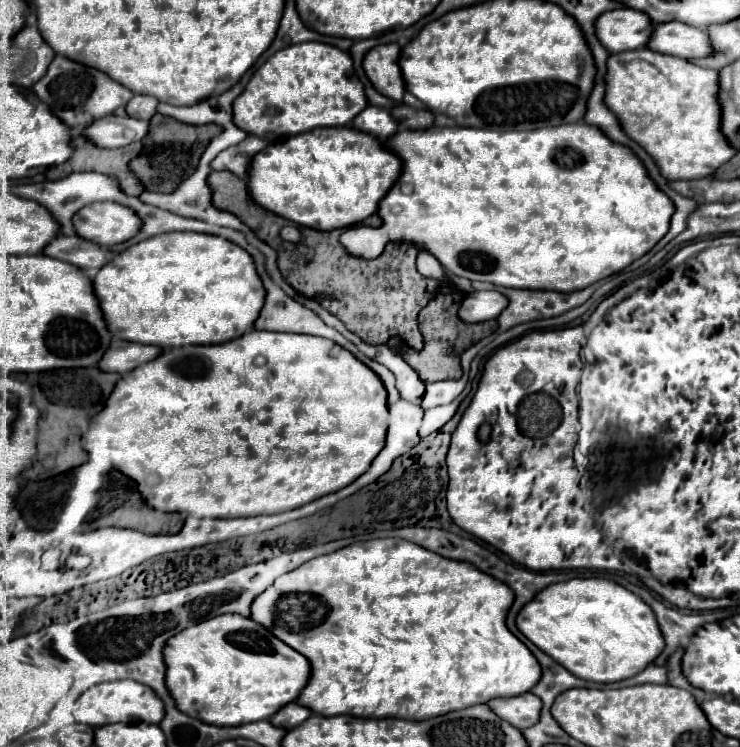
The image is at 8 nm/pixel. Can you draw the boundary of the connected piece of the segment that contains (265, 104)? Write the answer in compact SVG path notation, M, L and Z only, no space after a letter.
M304 42L276 52L250 78L246 90L234 100L234 124L248 134L278 140L320 126L348 126L368 106L348 52L324 44Z

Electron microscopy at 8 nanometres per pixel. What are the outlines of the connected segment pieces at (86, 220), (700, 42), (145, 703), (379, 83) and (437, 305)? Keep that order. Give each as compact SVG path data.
M94 202L74 216L78 236L100 246L114 246L130 240L142 228L140 216L118 202Z
M682 22L658 24L648 42L648 48L660 54L678 56L684 60L708 58L716 54L706 30L686 26Z
M116 680L116 682L98 684L98 686L92 686L90 690L86 690L76 702L74 718L78 722L90 724L94 728L114 724L114 722L160 724L162 718L164 718L164 702L158 698L158 694L154 694L154 690L150 690L148 686L144 686L140 682Z
M398 44L376 46L364 58L364 72L380 94L400 104L406 92L406 84L404 84L398 60L400 60Z
M454 290L450 294L436 294L430 304L420 312L418 316L418 326L424 336L424 348L418 352L414 348L392 348L394 352L400 354L402 360L406 360L420 376L422 382L438 382L438 380L456 380L462 376L462 366L460 366L460 356L464 350L468 350L472 344L478 340L490 336L496 332L498 322L496 320L486 320L482 324L468 324L462 322L458 316L460 304L462 304L464 294L460 290Z

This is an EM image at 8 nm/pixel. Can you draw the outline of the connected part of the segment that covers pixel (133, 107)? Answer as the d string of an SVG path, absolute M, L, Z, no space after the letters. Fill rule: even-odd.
M134 96L126 104L126 112L128 112L130 118L150 120L156 114L156 106L158 106L158 100L152 98L152 96Z

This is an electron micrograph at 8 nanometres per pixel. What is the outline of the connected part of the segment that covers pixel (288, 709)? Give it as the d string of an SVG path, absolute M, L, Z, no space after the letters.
M290 702L286 704L282 710L278 710L278 714L274 714L274 718L270 722L274 722L274 726L282 726L286 730L292 730L296 726L300 726L306 718L310 718L310 710L298 702Z

